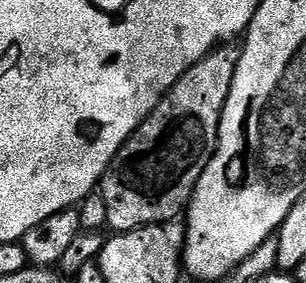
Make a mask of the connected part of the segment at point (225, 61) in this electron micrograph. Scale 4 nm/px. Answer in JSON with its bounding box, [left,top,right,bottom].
[98,46,241,233]

